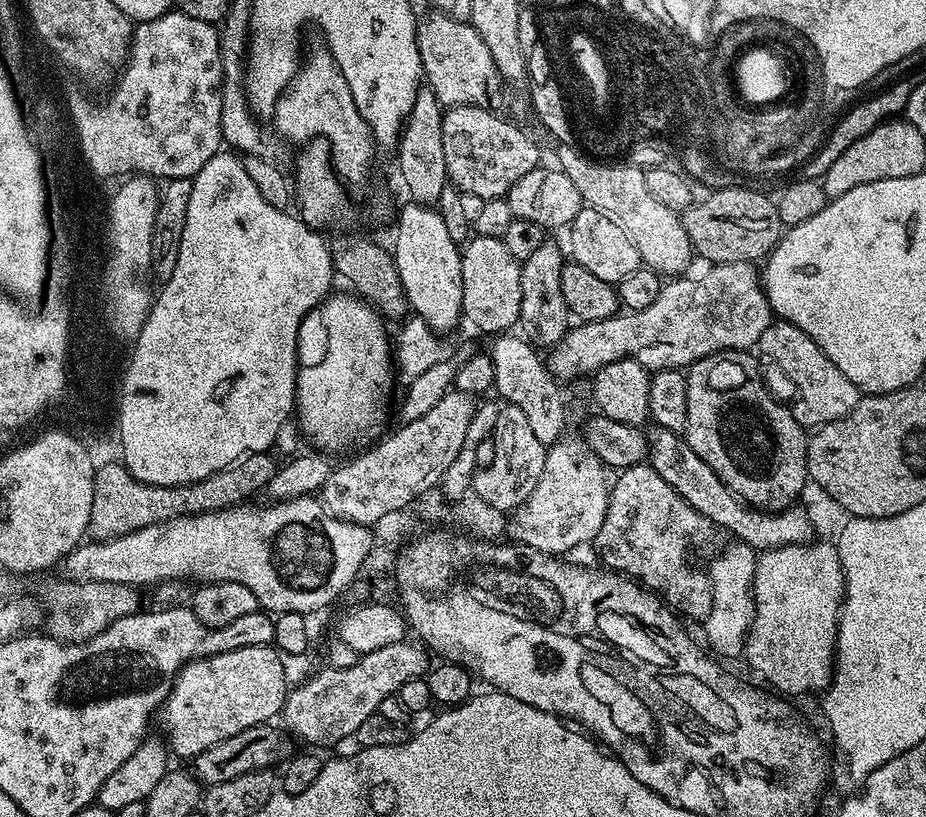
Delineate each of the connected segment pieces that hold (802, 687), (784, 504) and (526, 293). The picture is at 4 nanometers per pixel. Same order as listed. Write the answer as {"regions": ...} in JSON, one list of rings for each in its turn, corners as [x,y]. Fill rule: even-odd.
{"regions":[[[[816,543],[787,544],[761,551],[752,578],[756,613],[742,656],[780,694],[820,694],[832,683],[840,608],[844,605],[844,571],[835,543]]],[[[751,351],[743,352],[715,352],[712,356],[707,356],[701,360],[695,360],[687,369],[686,379],[686,430],[683,437],[694,450],[694,454],[698,454],[698,458],[702,458],[702,462],[706,462],[706,466],[710,466],[710,470],[714,470],[714,474],[718,474],[718,478],[722,480],[726,487],[729,488],[735,496],[740,497],[745,504],[750,504],[754,508],[763,508],[766,512],[781,512],[784,508],[793,507],[797,503],[796,500],[803,490],[804,484],[808,480],[808,441],[809,433],[794,418],[794,414],[790,414],[790,410],[785,404],[781,404],[775,396],[768,390],[767,384],[764,383],[764,375],[760,373],[760,362],[756,359]]],[[[545,242],[530,254],[520,265],[522,274],[522,310],[520,311],[519,331],[537,349],[551,350],[570,327],[570,313],[566,306],[566,298],[562,298],[562,270],[566,256],[552,242]]]]}

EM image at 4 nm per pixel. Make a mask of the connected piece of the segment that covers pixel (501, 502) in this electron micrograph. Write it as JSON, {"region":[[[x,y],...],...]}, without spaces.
{"region":[[[505,403],[499,411],[490,437],[494,442],[494,462],[476,472],[471,491],[482,503],[508,514],[519,508],[534,490],[534,486],[538,486],[538,478],[542,478],[546,446],[538,442],[531,430],[530,421],[526,414],[522,414],[522,410],[518,410],[518,406]]]}

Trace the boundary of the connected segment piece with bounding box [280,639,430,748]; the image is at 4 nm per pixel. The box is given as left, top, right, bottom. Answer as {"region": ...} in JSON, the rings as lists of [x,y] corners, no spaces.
{"region":[[[403,639],[363,653],[358,662],[345,669],[323,667],[322,671],[289,691],[280,715],[285,724],[283,727],[295,739],[298,737],[308,743],[305,745],[316,748],[336,744],[346,737],[349,739],[366,718],[379,711],[382,699],[395,695],[406,682],[419,679],[429,671],[428,659],[429,653],[422,644]]]}

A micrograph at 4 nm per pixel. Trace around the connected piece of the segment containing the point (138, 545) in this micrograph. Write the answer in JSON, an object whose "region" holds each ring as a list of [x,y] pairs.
{"region":[[[315,495],[295,496],[289,500],[277,500],[260,504],[255,508],[255,503],[241,502],[230,508],[220,508],[217,512],[199,512],[197,516],[176,516],[173,520],[165,520],[163,524],[151,524],[142,530],[134,530],[125,536],[119,536],[113,540],[101,540],[99,542],[81,542],[76,545],[76,549],[62,561],[63,575],[67,579],[74,581],[81,580],[102,580],[106,582],[118,582],[119,584],[140,584],[159,585],[161,582],[181,582],[193,576],[196,582],[211,582],[214,580],[225,580],[226,582],[242,582],[249,590],[254,590],[254,598],[258,598],[261,609],[269,614],[279,614],[284,612],[302,612],[312,614],[319,608],[324,608],[327,604],[332,604],[352,582],[357,579],[359,567],[363,565],[363,560],[368,556],[374,543],[374,536],[365,525],[355,524],[349,520],[339,520],[336,516],[329,516],[322,507],[321,501]]]}

